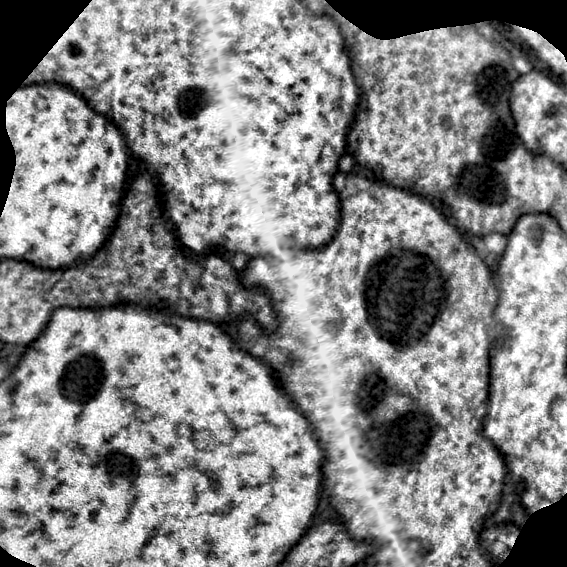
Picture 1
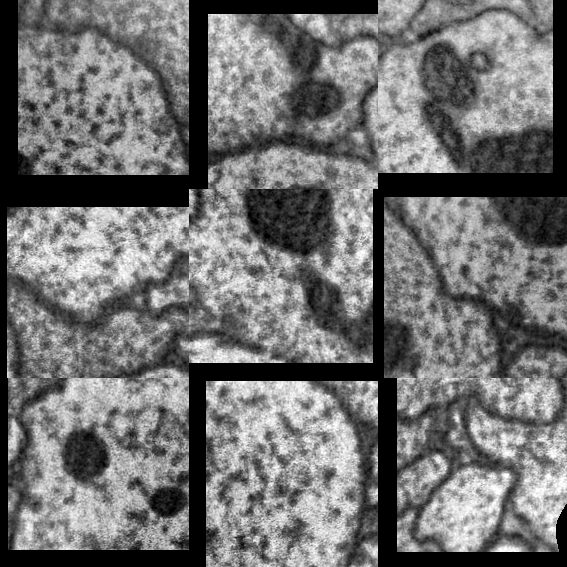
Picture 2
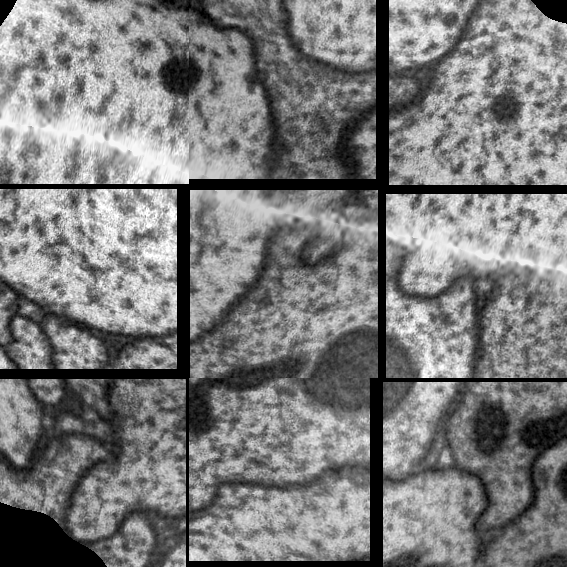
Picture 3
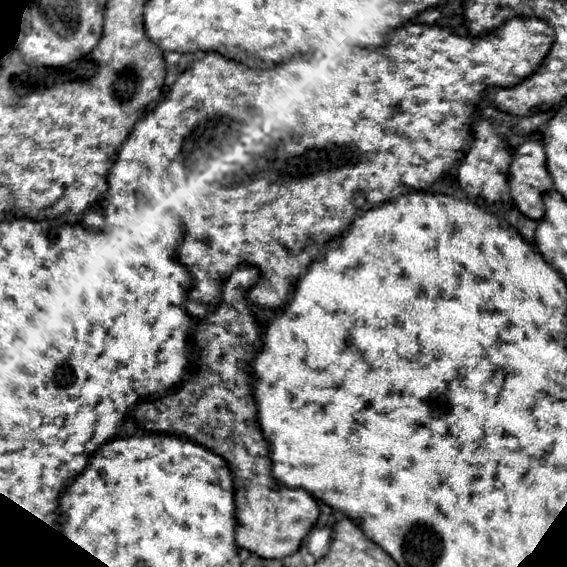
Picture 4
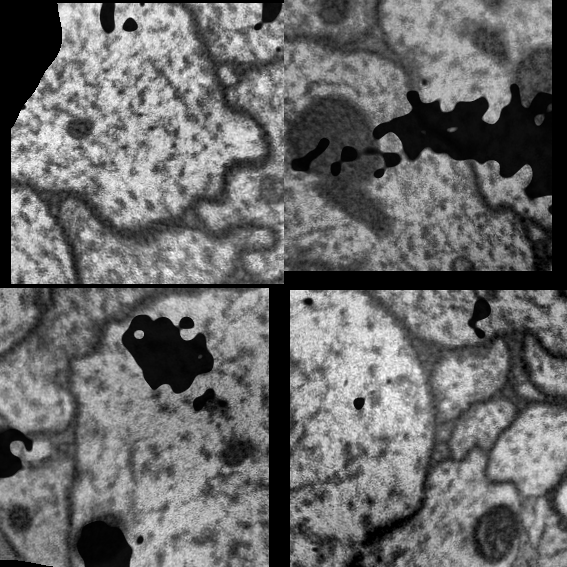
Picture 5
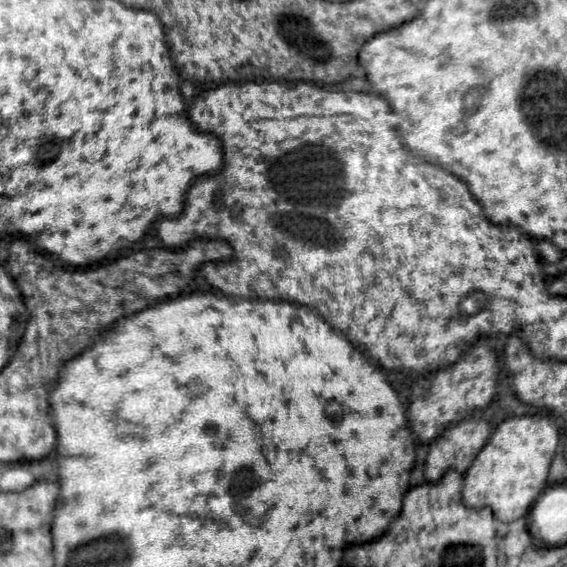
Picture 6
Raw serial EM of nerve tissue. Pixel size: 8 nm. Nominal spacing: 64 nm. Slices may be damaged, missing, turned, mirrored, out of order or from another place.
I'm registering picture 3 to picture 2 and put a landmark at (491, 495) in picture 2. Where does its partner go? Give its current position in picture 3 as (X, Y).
(2, 435)

